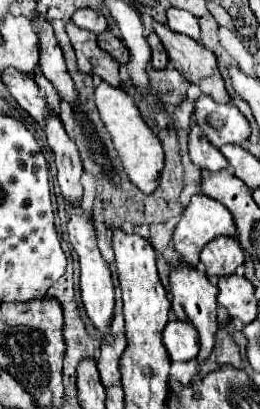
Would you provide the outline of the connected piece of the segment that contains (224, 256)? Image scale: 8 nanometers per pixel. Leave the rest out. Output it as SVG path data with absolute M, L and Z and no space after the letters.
M221 236L201 250L207 276L229 276L243 264L243 250L235 238Z

